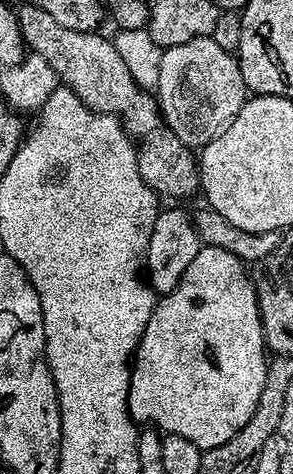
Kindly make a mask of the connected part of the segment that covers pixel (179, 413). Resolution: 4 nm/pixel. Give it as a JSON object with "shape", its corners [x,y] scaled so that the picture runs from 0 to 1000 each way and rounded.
{"shape":[[[689,517],[679,540],[666,540],[666,549],[652,549],[638,563],[638,574],[625,574],[625,591],[611,591],[604,605],[526,643],[515,675],[502,675],[502,692],[488,692],[488,709],[468,728],[468,745],[454,751],[440,785],[440,876],[471,895],[532,903],[563,916],[625,920],[625,928],[652,928],[652,937],[666,937],[693,954],[717,949],[747,937],[775,937],[775,928],[788,928],[788,920],[802,920],[802,911],[816,911],[816,903],[829,903],[829,895],[857,886],[857,869],[870,869],[870,852],[884,852],[884,827],[898,827],[898,793],[911,793],[915,774],[918,755],[891,660],[877,648],[877,618],[840,555],[788,540],[788,532],[761,532],[761,523]]]}

